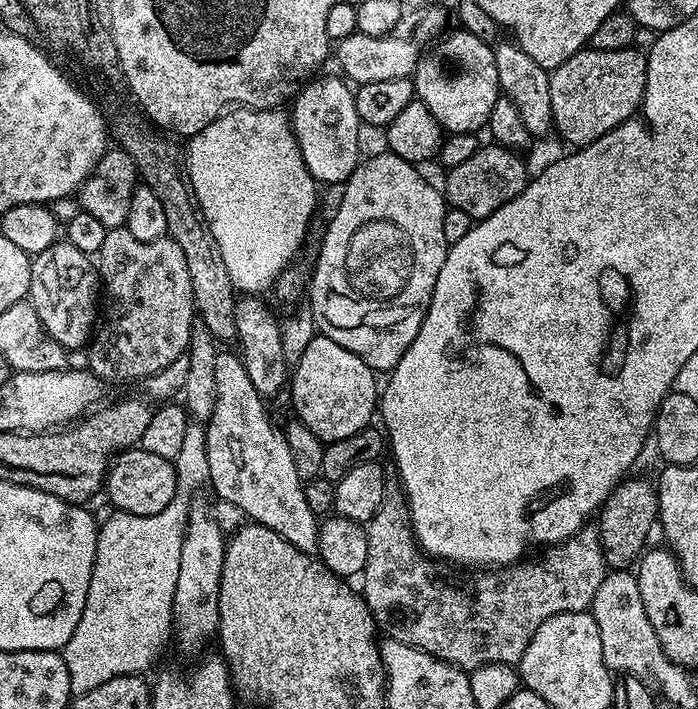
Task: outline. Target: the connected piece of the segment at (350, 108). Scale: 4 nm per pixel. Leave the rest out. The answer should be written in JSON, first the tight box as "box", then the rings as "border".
{"box":[288,77,362,185],"border":[[[341,77],[316,78],[307,81],[297,91],[291,101],[292,112],[289,111],[288,117],[295,140],[302,150],[303,161],[312,176],[319,183],[339,185],[348,180],[359,164],[362,125],[357,116],[353,89]]]}

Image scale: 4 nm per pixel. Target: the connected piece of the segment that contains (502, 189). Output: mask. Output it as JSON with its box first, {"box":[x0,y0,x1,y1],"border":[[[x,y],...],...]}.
{"box":[442,142,530,218],"border":[[[488,142],[488,145],[477,147],[474,155],[462,166],[454,166],[447,169],[448,176],[442,183],[444,199],[449,205],[458,210],[466,210],[474,218],[483,218],[494,214],[498,206],[506,206],[510,198],[518,198],[522,190],[528,184],[530,171],[524,165],[524,160],[519,151],[511,148],[501,148],[495,142]]]}

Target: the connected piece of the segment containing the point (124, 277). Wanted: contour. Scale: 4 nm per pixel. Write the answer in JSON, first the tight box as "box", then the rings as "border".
{"box":[86,226,194,382],"border":[[[126,226],[107,229],[103,235],[104,241],[100,244],[100,260],[98,259],[98,276],[102,281],[103,291],[104,288],[108,291],[108,297],[105,300],[103,297],[102,300],[102,323],[95,329],[94,335],[86,348],[88,354],[87,371],[93,372],[102,382],[109,382],[108,380],[137,380],[137,382],[143,382],[149,376],[166,370],[166,366],[173,364],[179,356],[185,355],[188,351],[188,343],[192,337],[192,325],[194,323],[194,305],[192,302],[192,287],[190,286],[190,269],[186,266],[186,254],[182,254],[178,242],[174,242],[169,235],[158,238],[154,242],[138,242],[138,238],[134,238],[134,234],[130,234],[130,230]]]}

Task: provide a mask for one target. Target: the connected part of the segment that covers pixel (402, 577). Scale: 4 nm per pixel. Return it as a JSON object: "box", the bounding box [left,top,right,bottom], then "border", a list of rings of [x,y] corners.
{"box":[362,466,610,670],"border":[[[388,466],[384,470],[384,497],[382,498],[382,506],[378,506],[378,514],[374,514],[374,518],[367,521],[366,527],[368,529],[368,549],[366,550],[366,566],[362,573],[362,581],[364,580],[364,588],[362,587],[362,595],[364,601],[367,602],[370,609],[384,608],[384,606],[390,606],[390,592],[392,592],[392,600],[394,600],[394,584],[396,588],[408,588],[410,594],[414,594],[416,598],[428,598],[430,596],[430,604],[434,602],[432,598],[436,596],[436,612],[438,614],[434,618],[434,622],[438,622],[438,626],[416,626],[416,640],[418,645],[422,644],[422,651],[424,652],[424,646],[428,646],[428,651],[431,648],[444,648],[446,646],[446,658],[444,659],[447,664],[454,664],[458,668],[465,670],[471,670],[473,668],[481,668],[483,664],[511,664],[513,666],[519,665],[522,654],[526,654],[526,646],[530,646],[530,638],[534,638],[534,634],[538,634],[538,626],[542,626],[542,622],[546,622],[546,618],[554,618],[558,614],[563,612],[583,612],[591,609],[594,602],[594,594],[598,594],[598,586],[602,586],[604,577],[608,575],[610,569],[608,564],[604,561],[604,547],[600,545],[600,529],[596,526],[585,526],[576,533],[570,540],[564,540],[561,544],[553,544],[545,547],[544,552],[537,560],[531,560],[531,558],[525,558],[517,563],[507,565],[495,570],[485,571],[476,581],[473,582],[472,588],[455,588],[452,584],[447,584],[442,577],[436,576],[437,565],[434,563],[433,557],[427,555],[423,548],[416,543],[416,537],[412,531],[412,516],[408,512],[408,500],[404,497],[404,488],[400,484],[400,475],[396,472],[395,467]]]}

